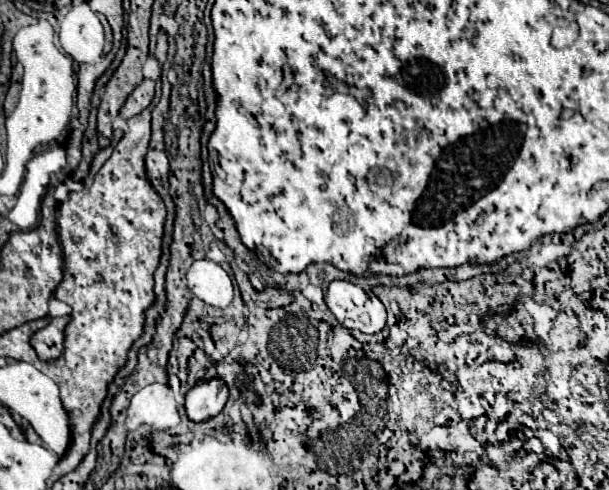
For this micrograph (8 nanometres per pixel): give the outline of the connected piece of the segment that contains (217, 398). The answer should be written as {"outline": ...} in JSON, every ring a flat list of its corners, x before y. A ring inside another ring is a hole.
{"outline":[[203,378,187,392,187,416,195,422,217,416,223,410,227,398,229,386,221,378]]}

